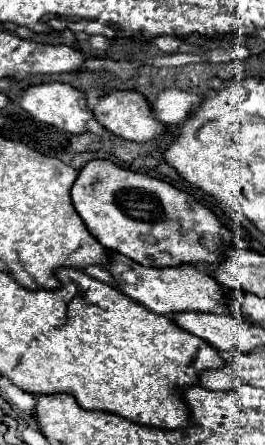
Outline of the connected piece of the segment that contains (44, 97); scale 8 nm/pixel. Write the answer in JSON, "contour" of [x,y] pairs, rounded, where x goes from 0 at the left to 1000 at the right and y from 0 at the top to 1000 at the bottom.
{"contour":[[[196,182],[196,187],[151,187],[151,191],[113,191],[75,204],[75,240],[106,249],[136,272],[204,281],[211,290],[257,294],[257,299],[317,299],[325,276],[347,267],[340,240],[325,231],[325,218],[309,204],[279,200],[257,187]]]}

